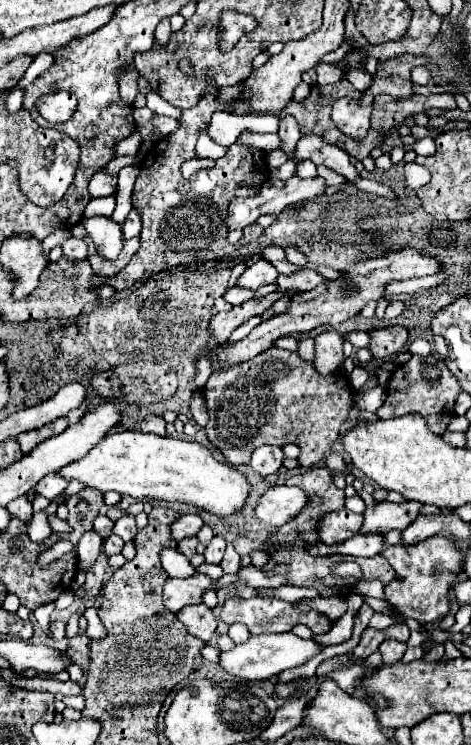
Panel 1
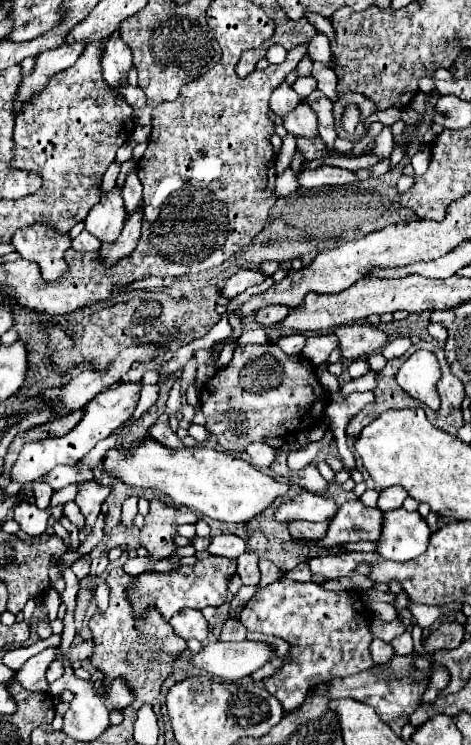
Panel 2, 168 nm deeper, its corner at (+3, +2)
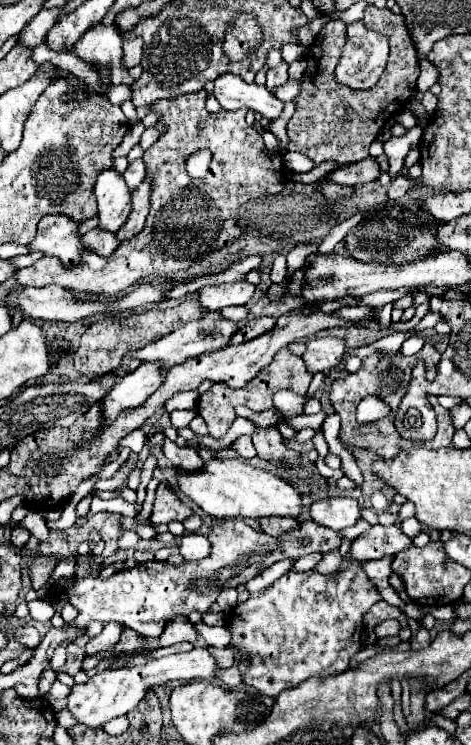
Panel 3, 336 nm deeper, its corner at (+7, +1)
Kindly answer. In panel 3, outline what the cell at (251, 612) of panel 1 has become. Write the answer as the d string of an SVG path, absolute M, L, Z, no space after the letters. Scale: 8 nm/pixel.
M372 526L370 532L358 536L350 554L342 558L336 574L320 574L318 570L296 572L290 568L280 580L262 592L238 604L226 626L232 634L230 648L248 660L242 682L256 688L264 696L276 698L282 690L290 690L312 676L342 674L352 656L362 648L362 616L376 604L380 594L364 572L364 562L394 556L412 546L398 526Z

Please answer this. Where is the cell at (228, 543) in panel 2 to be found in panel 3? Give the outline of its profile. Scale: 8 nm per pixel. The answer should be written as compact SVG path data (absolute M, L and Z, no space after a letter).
M184 534L178 542L178 548L180 548L180 556L186 560L186 562L192 562L192 560L202 560L210 554L210 542L206 536L202 534Z

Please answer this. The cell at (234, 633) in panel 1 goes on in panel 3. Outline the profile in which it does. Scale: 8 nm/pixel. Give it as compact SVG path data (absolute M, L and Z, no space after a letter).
M204 622L194 624L198 634L204 638L204 642L208 646L216 646L216 648L226 648L230 644L230 632L226 626L206 626Z

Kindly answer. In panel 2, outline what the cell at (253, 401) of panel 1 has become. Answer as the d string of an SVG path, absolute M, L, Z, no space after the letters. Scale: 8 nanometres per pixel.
M238 345L232 361L218 369L200 389L206 429L232 455L244 453L252 441L286 437L318 425L328 405L328 391L318 383L314 365L304 355L286 355L278 345Z

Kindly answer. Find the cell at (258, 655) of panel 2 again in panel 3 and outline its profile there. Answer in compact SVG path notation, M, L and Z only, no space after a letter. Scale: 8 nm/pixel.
M194 648L186 654L172 654L160 660L150 660L142 666L132 666L132 668L120 668L120 670L102 670L96 676L92 676L86 684L76 684L70 694L68 694L68 710L74 714L74 718L80 724L98 728L106 724L112 718L124 716L130 710L134 710L140 700L146 696L146 692L154 686L162 686L172 680L214 680L216 670L216 660L210 656L206 648Z

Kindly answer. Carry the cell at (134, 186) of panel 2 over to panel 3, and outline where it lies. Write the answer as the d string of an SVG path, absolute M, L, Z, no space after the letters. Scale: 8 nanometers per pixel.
M142 158L130 162L128 168L126 168L126 172L124 172L124 178L130 184L130 190L138 188L138 184L144 180L144 176L146 176L146 166L144 166L144 160Z

